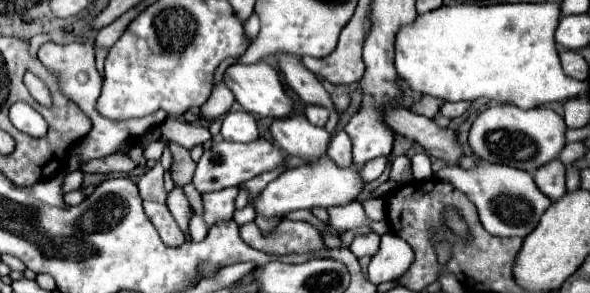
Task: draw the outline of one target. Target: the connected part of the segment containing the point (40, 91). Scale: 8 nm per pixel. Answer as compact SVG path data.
M25 72L25 86L27 86L27 90L31 92L31 96L33 96L39 104L43 104L43 106L51 106L51 104L53 104L53 102L51 102L49 88L47 88L33 72Z

